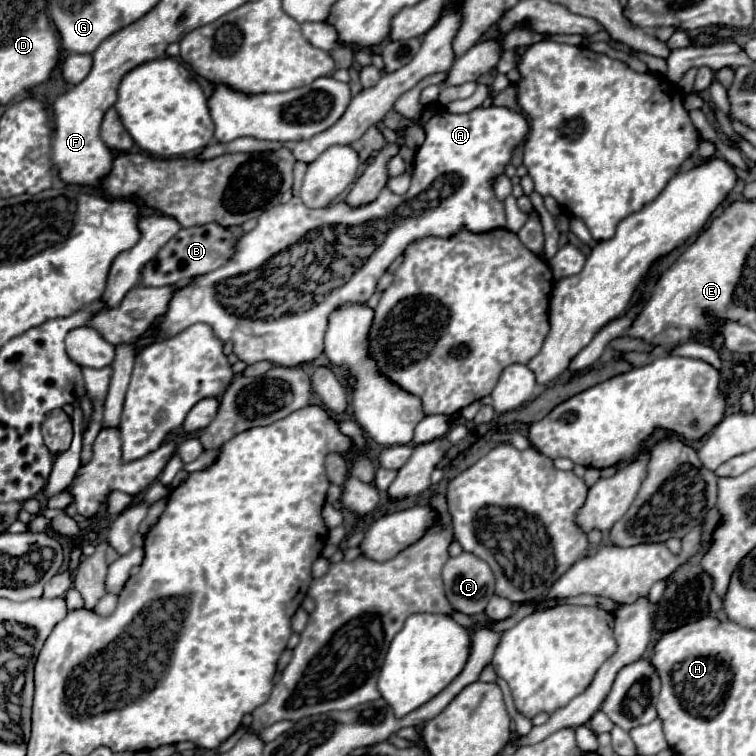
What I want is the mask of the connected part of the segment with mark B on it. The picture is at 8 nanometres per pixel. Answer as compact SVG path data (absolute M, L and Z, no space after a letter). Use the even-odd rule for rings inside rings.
M207 224L207 226L193 226L193 228L181 228L175 238L159 250L159 254L143 266L143 278L139 286L175 286L183 284L199 274L207 274L219 266L223 266L229 256L233 254L233 240L229 228L223 228L219 224Z

